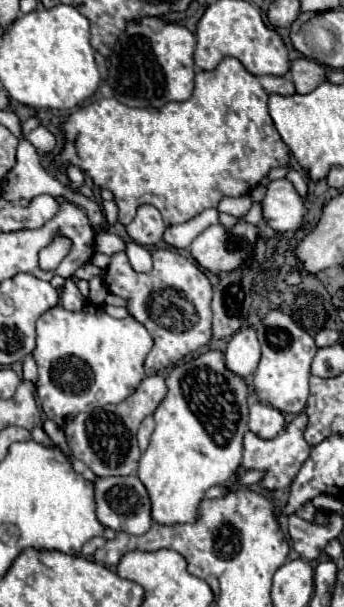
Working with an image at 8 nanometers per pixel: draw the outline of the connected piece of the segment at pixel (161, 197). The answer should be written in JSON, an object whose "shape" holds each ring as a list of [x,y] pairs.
{"shape":[[[224,58],[212,72],[198,72],[194,78],[194,96],[186,102],[168,102],[160,109],[128,108],[116,98],[100,98],[80,106],[64,124],[66,146],[56,162],[74,164],[92,176],[98,188],[108,188],[118,206],[118,222],[132,222],[140,204],[152,204],[160,210],[164,224],[174,226],[198,216],[204,208],[216,208],[224,196],[242,196],[252,192],[270,168],[290,162],[290,148],[280,138],[268,114],[271,94],[292,96],[294,84],[288,78],[252,76],[236,58]]]}

